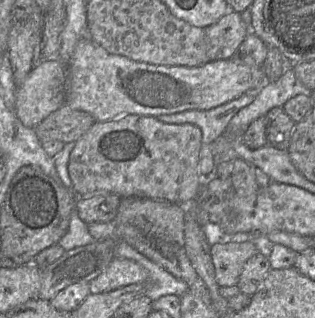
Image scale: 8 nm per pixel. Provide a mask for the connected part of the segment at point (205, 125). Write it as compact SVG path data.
M246 92L237 99L210 110L188 110L156 117L166 124L192 124L200 128L202 143L212 144L220 137L232 118L244 107L250 105L257 92Z

